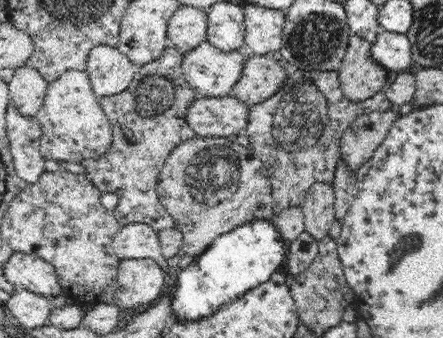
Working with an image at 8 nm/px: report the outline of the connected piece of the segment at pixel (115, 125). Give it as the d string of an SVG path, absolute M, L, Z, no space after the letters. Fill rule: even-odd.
M169 44L161 57L139 67L125 92L100 97L101 108L112 125L112 144L106 154L97 159L83 160L82 164L87 169L85 177L88 180L91 180L101 191L117 195L118 203L112 211L115 213L115 219L122 226L137 222L147 223L157 232L176 227L175 220L163 207L156 187L169 154L184 141L198 137L186 120L187 112L198 96L184 78L184 57L184 53Z

